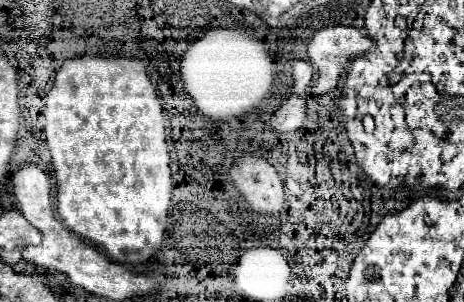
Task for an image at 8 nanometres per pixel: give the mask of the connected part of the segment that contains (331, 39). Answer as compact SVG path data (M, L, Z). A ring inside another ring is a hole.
M335 25L335 27L323 27L319 29L313 39L309 41L309 55L311 55L311 65L315 67L317 75L315 75L315 81L313 81L313 87L311 87L311 93L313 95L325 95L329 89L333 89L339 81L339 75L343 73L343 69L347 67L349 59L357 57L357 55L363 55L371 51L371 39L361 33L359 29L355 27L345 27L345 25Z

